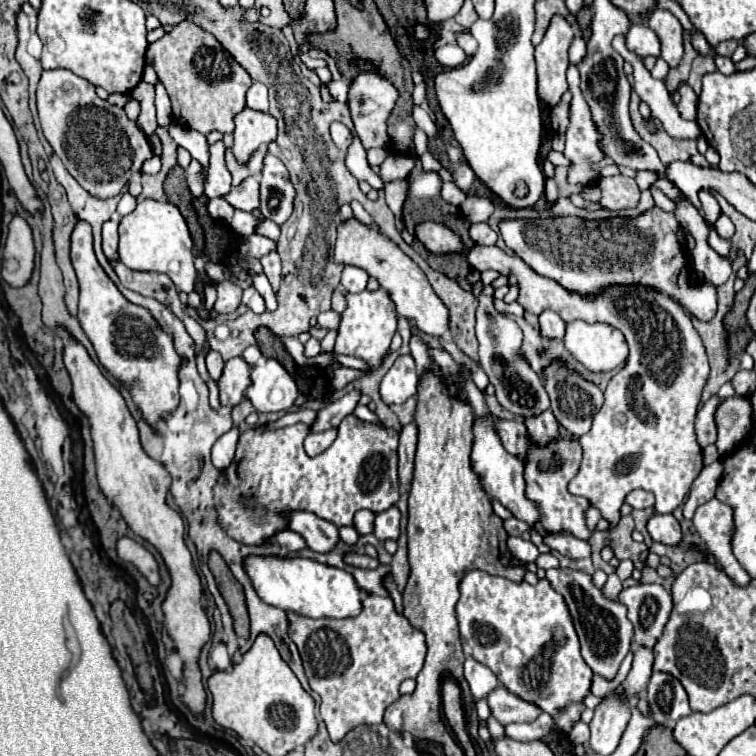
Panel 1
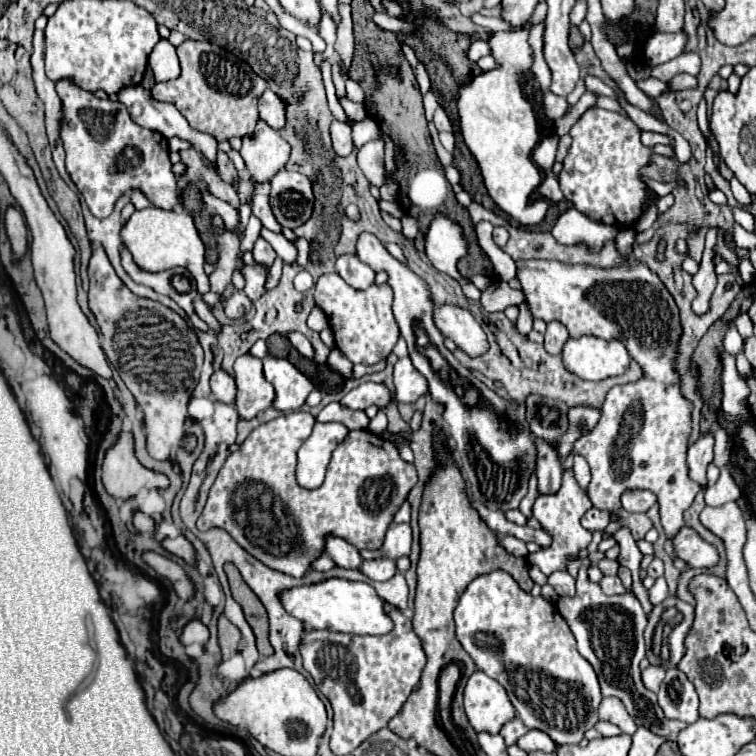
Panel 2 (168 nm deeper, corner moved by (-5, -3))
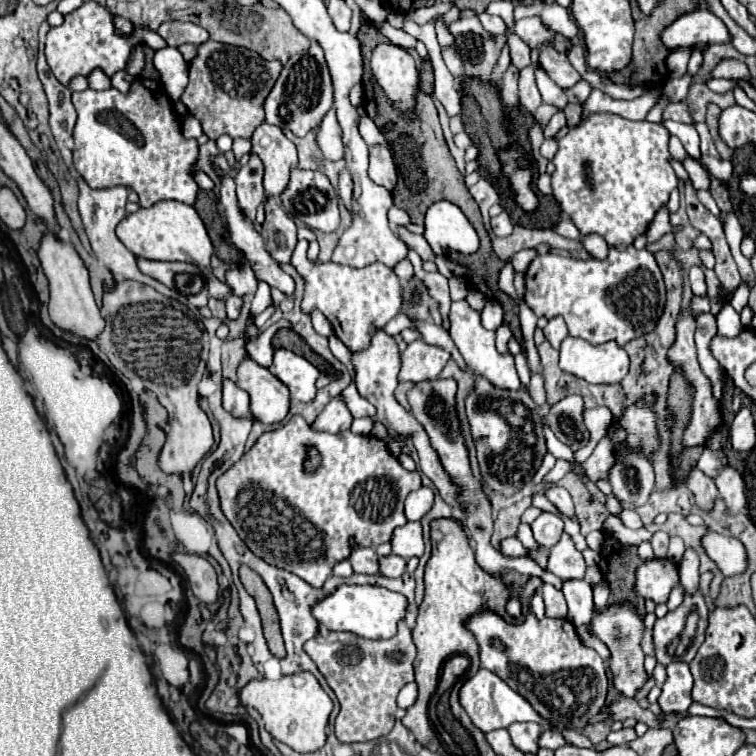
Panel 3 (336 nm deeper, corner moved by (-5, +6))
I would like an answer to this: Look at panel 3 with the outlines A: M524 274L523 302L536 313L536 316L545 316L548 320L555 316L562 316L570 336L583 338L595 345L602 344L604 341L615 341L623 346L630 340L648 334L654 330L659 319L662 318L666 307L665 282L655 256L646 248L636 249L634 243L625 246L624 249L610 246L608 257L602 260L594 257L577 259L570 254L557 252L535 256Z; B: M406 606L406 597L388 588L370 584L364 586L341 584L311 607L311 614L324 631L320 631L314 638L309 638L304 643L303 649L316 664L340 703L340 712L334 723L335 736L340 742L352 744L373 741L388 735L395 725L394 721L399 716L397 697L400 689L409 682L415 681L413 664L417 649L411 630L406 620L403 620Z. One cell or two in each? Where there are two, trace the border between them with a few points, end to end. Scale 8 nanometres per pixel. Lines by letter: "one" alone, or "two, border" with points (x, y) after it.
A: one
B: two, border (402, 618), (395, 633), (386, 638), (361, 637), (349, 631), (332, 629), (324, 631)

